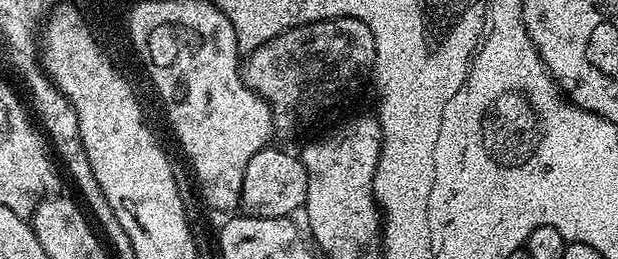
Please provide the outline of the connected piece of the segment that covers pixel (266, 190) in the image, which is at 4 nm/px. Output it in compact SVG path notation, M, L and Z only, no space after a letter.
M266 146L259 149L245 167L239 208L246 216L279 220L292 217L292 212L300 213L304 209L309 177L307 170L294 153L292 156L281 148L273 147Z

